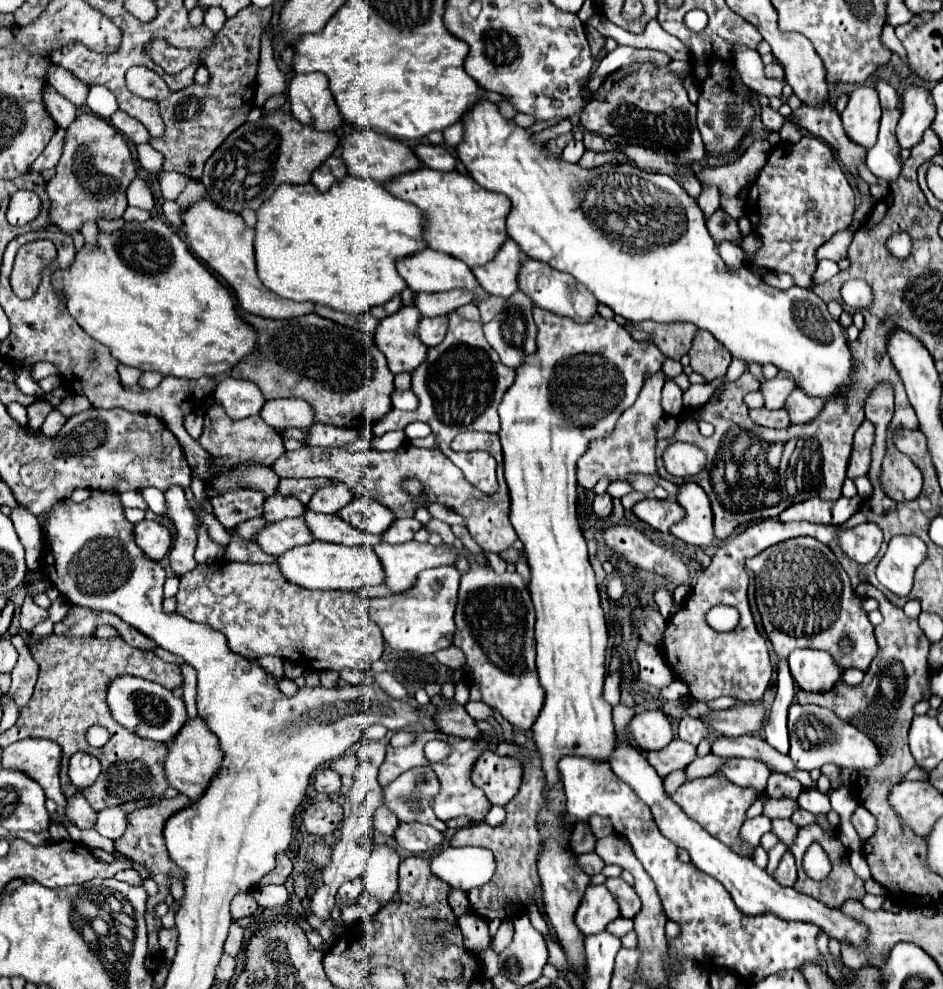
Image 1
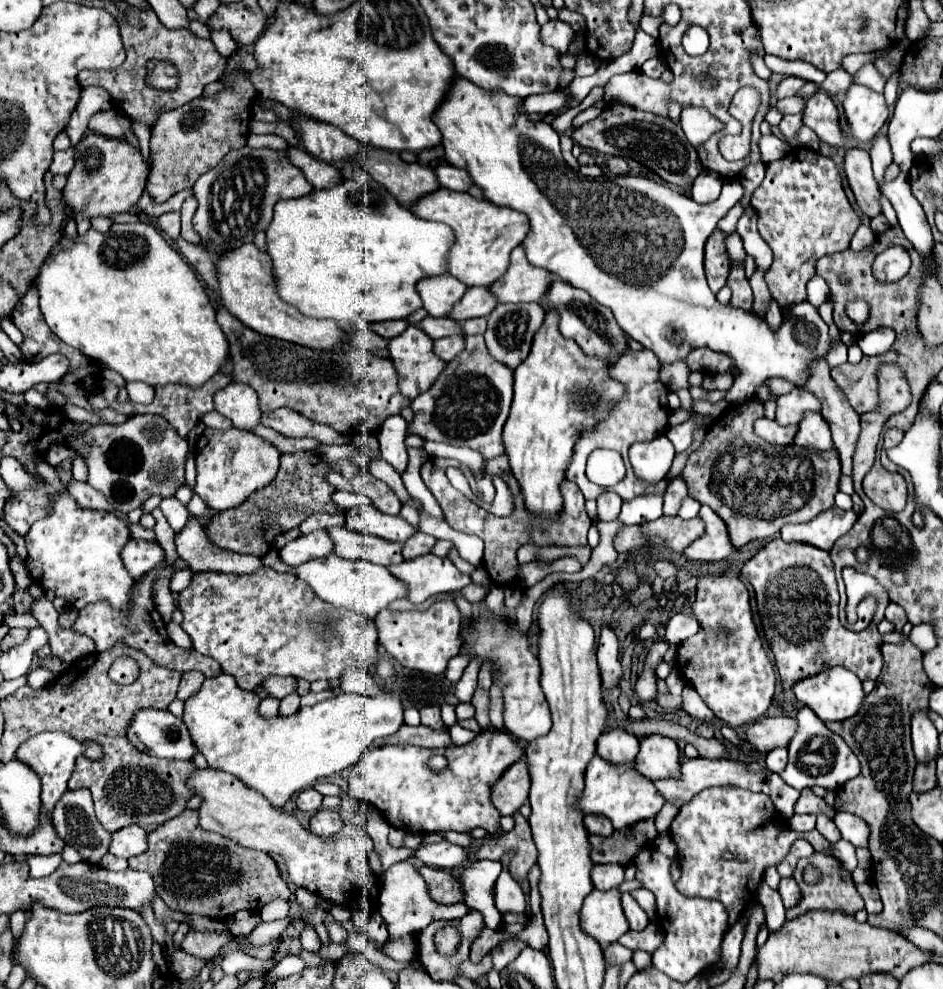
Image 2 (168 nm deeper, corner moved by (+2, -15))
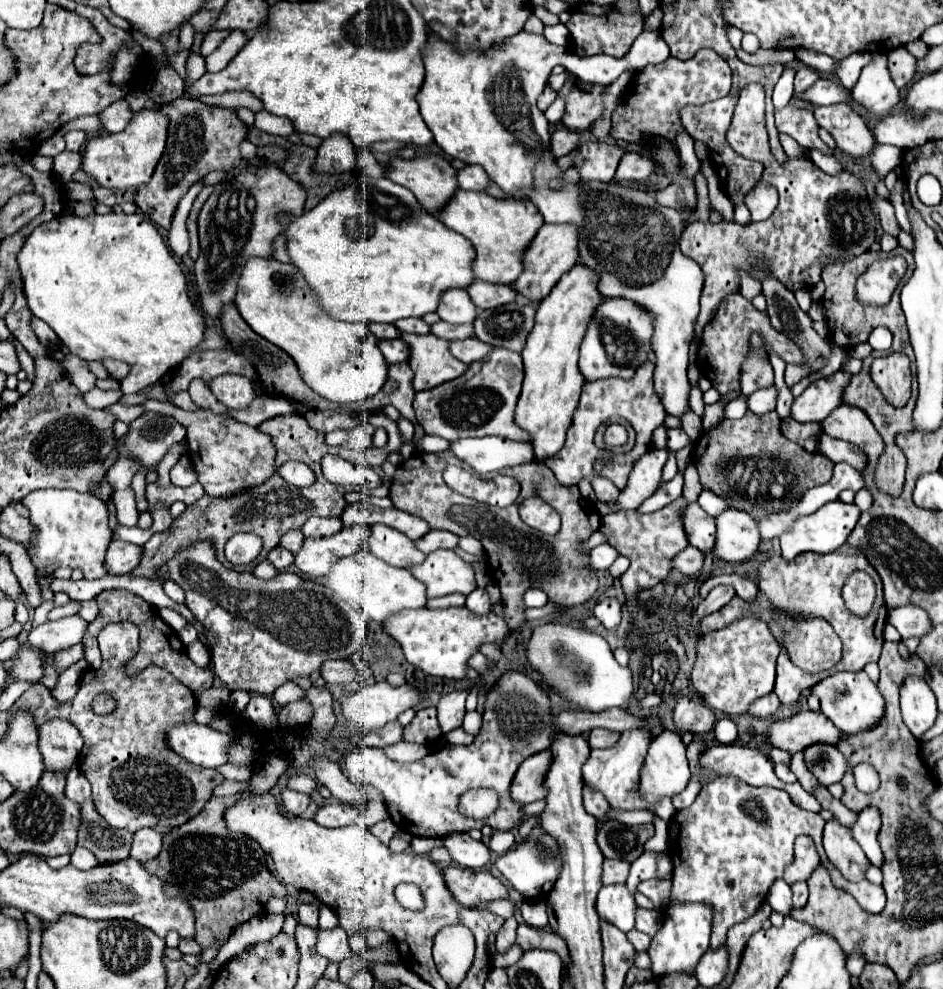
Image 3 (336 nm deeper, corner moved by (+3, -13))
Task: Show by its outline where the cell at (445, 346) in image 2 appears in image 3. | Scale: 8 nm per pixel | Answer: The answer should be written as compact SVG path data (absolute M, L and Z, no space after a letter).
M466 338L466 340L454 340L450 342L450 352L462 360L464 364L472 364L478 362L480 358L484 358L488 354L488 350L492 350L488 344L480 342L478 338Z

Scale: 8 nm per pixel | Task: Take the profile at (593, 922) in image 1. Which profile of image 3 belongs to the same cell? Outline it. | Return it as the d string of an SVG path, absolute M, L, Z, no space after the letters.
M612 884L600 888L596 910L600 918L612 922L622 932L630 932L634 928L638 906L634 902L634 894L626 888L626 884Z

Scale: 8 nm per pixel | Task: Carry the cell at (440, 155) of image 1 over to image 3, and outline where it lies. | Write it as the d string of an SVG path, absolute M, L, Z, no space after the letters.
M464 166L458 172L458 182L462 190L476 190L476 192L484 192L492 180L488 180L488 176L484 174L482 166Z

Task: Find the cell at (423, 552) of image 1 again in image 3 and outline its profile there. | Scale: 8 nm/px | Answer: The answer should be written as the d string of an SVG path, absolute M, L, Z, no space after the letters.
M436 550L428 558L410 568L412 576L426 584L428 598L460 592L468 596L476 588L474 568L456 556L454 550Z

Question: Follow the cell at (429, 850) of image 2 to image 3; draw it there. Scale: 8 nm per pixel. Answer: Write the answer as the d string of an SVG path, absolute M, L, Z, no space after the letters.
M450 834L444 838L444 846L462 868L484 868L492 858L490 848L484 842L474 840L470 834Z

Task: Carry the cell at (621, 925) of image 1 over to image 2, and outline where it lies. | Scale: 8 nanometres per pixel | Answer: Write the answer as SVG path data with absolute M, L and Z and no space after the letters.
M649 924L641 932L633 932L633 930L625 932L617 942L631 950L647 950L651 954L663 944L663 932L659 930L657 924Z

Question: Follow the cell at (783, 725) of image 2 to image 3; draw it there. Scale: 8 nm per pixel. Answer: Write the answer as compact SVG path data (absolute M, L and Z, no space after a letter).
M802 710L788 720L772 722L766 734L772 746L792 754L802 752L816 742L836 746L840 738L844 738L844 732L840 732L828 718L824 718L822 712L812 710Z

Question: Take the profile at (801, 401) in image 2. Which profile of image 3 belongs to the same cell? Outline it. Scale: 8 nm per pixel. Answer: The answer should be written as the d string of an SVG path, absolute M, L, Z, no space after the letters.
M834 372L828 378L814 380L792 404L792 418L798 422L822 422L836 406L844 404L844 388L848 386L850 372Z

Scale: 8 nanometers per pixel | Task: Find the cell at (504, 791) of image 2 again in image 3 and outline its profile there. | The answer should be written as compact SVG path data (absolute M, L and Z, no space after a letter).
M542 750L522 762L510 788L514 800L530 804L548 794L544 790L544 772L548 772L548 762L552 762L552 754L548 754L548 750Z

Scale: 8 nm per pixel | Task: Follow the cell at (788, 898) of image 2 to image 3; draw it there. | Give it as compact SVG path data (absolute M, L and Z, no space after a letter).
M796 882L792 886L792 892L794 892L794 908L804 908L806 902L808 902L808 886L806 886L806 882Z

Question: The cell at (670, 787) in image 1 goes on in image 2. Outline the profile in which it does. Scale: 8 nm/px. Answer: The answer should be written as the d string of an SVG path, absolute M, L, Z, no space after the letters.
M647 818L647 820L641 820L627 830L619 830L617 842L615 842L615 834L609 838L589 836L591 862L593 864L617 862L621 866L627 866L633 860L633 856L637 854L637 850L653 844L657 834L659 832L655 828L655 818Z

